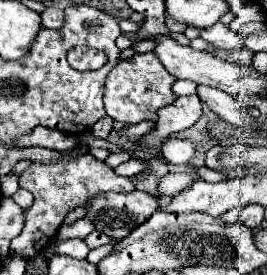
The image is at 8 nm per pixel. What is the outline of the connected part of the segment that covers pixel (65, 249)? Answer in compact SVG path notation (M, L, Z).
M66 239L66 241L58 241L54 245L54 253L58 255L70 255L74 259L86 259L88 255L88 245L82 239Z

